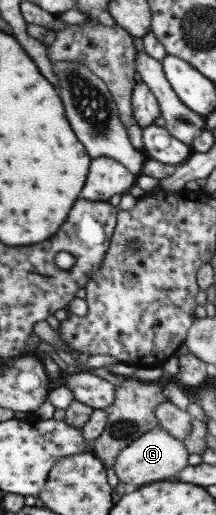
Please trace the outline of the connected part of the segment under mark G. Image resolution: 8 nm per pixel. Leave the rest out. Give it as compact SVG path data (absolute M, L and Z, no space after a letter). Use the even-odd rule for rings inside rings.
M158 427L142 434L121 450L112 468L120 482L133 486L133 488L139 488L151 482L173 480L177 473L188 465L188 455L183 441L173 438L165 429Z

